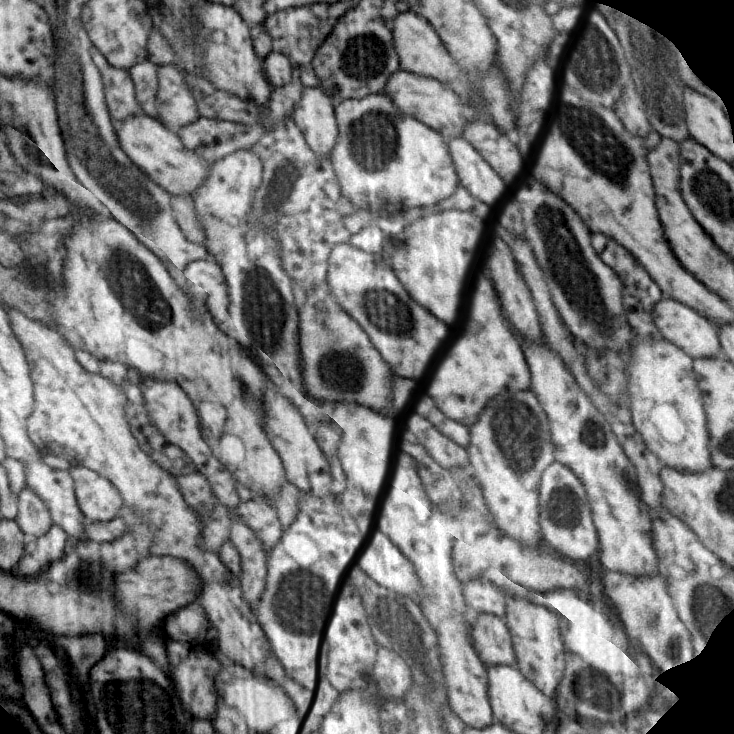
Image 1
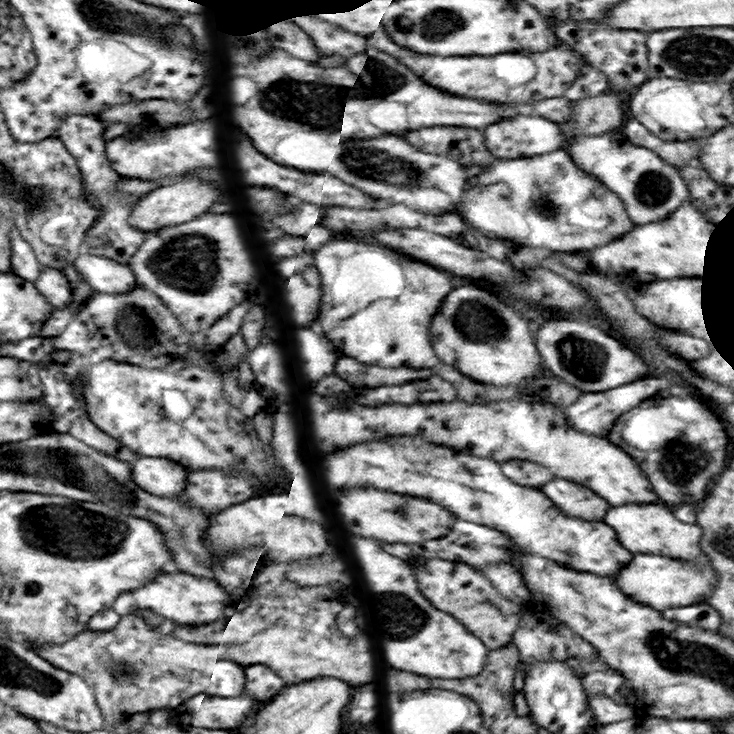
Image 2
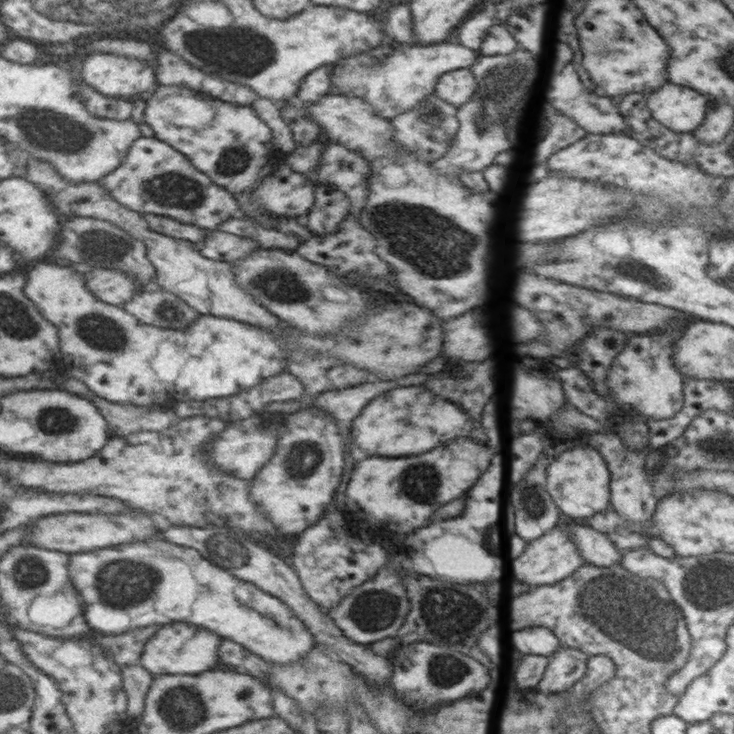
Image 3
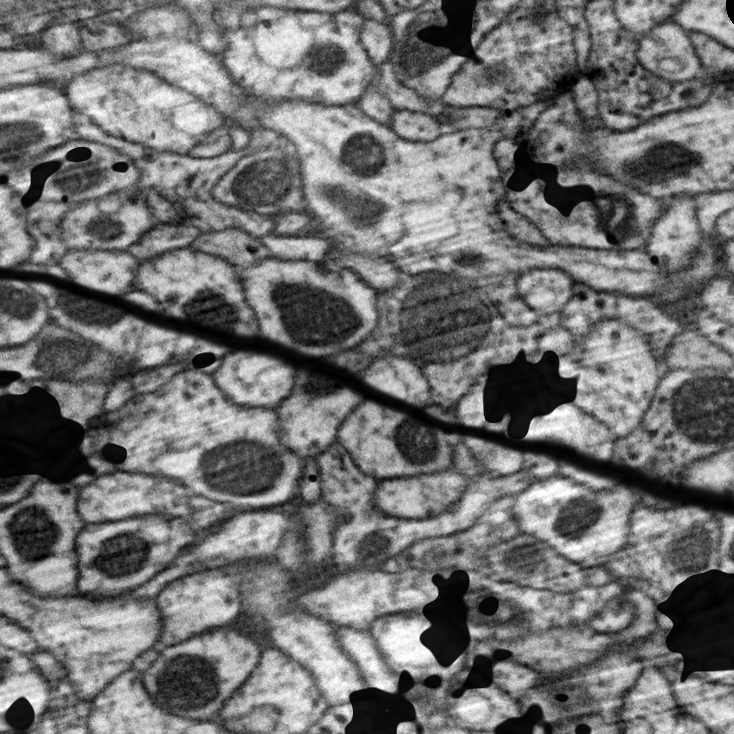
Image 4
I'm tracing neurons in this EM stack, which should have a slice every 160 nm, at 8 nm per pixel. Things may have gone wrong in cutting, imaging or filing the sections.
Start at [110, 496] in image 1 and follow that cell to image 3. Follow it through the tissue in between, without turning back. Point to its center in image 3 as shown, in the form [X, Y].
[456, 88]

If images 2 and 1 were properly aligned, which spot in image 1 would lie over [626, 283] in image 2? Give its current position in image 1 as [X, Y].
[643, 493]

